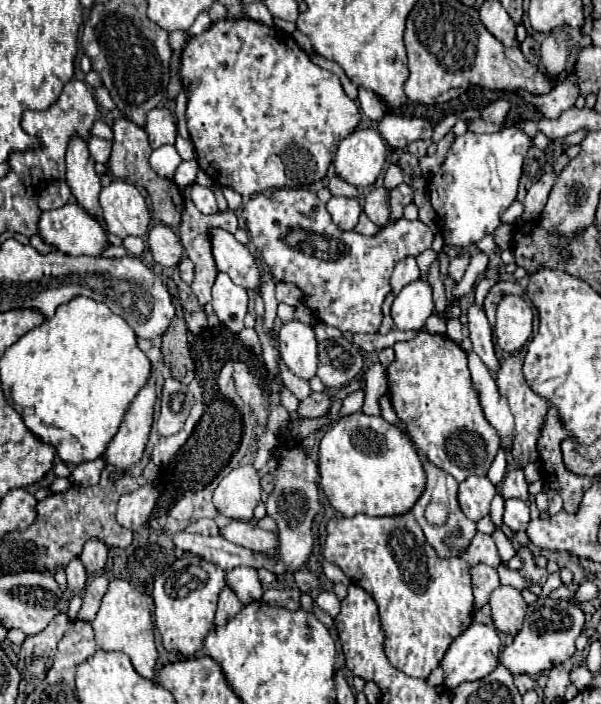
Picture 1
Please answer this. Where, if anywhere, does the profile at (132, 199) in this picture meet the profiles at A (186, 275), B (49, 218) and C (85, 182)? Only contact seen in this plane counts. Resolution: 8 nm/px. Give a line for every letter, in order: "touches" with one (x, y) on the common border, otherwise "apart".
A: apart
B: touches (104, 226)
C: touches (100, 204)

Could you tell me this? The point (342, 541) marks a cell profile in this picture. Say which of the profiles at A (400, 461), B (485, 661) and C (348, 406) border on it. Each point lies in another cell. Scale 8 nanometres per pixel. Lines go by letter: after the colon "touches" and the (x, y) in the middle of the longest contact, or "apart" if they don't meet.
A: touches (371, 515)
B: touches (453, 641)
C: apart

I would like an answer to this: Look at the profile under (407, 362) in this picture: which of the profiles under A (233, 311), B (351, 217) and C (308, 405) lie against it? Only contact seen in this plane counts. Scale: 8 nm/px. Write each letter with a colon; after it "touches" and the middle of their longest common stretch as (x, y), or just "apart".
A: apart
B: apart
C: apart

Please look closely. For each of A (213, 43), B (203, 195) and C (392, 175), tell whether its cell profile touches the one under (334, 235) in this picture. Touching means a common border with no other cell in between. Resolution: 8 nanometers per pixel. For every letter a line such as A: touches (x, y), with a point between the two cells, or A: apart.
A: touches (276, 188)
B: apart
C: apart

